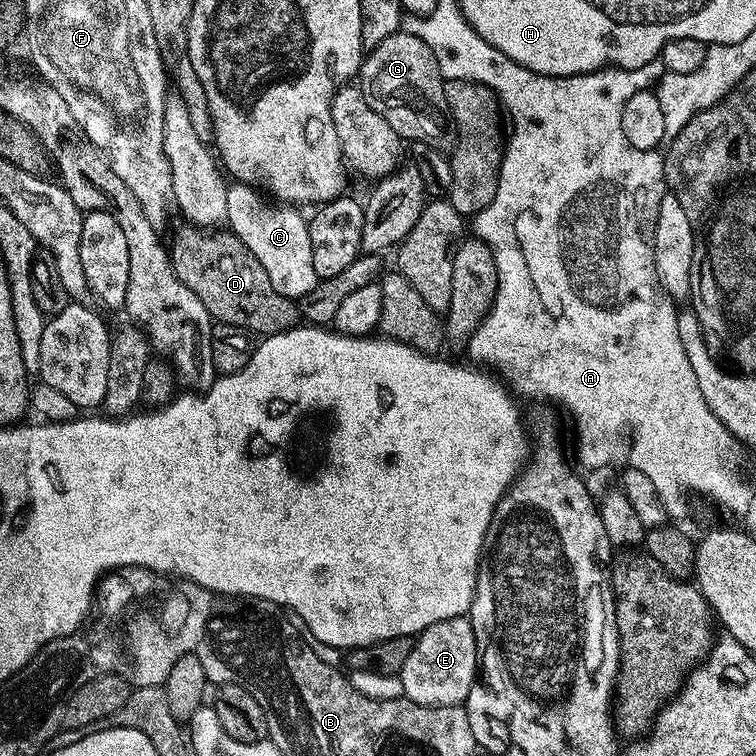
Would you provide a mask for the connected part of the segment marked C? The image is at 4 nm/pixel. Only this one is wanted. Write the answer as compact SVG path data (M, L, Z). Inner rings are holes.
M239 182L229 185L226 200L227 218L231 233L235 234L258 262L264 266L272 281L275 295L299 300L310 292L318 282L314 274L314 264L311 257L308 223L297 213L297 209L270 203L257 189Z

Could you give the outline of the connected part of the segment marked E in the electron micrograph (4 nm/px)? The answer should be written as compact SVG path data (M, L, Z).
M433 626L415 637L410 658L402 666L399 687L407 699L422 706L463 705L478 684L478 653L474 630L470 626Z

